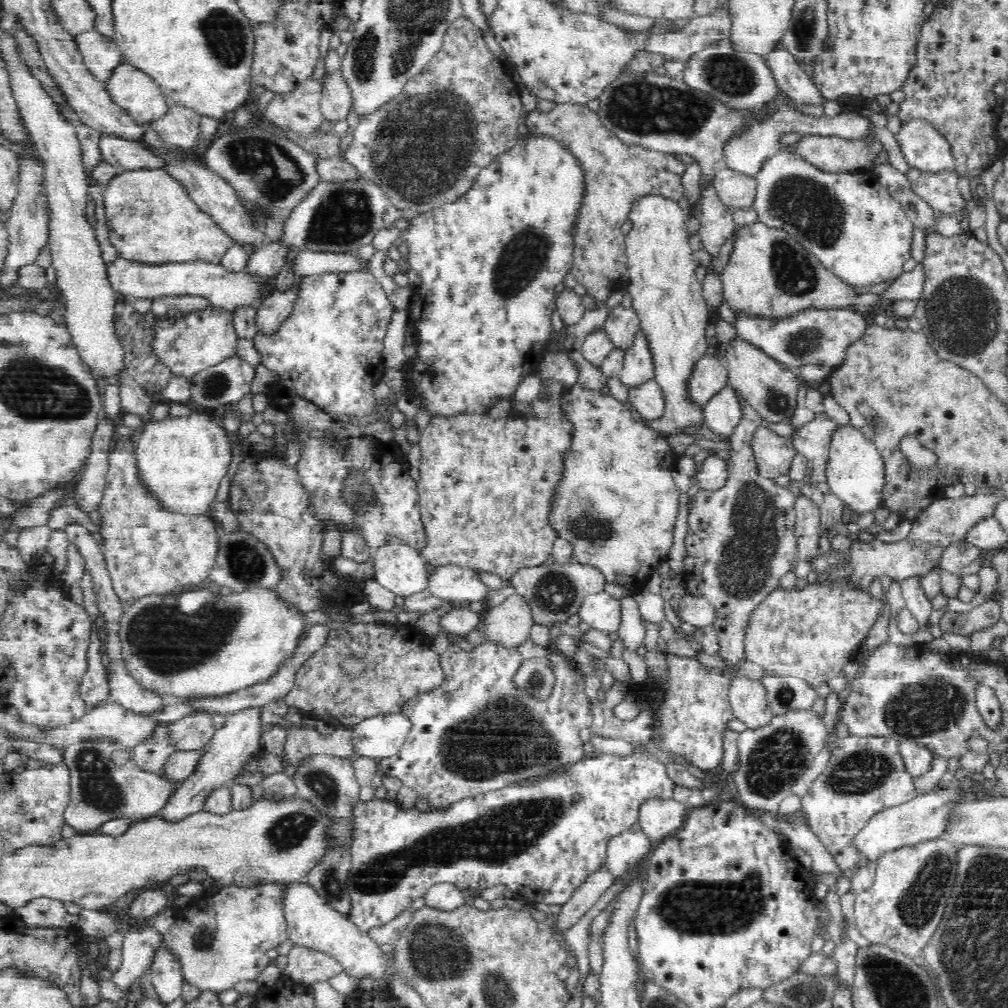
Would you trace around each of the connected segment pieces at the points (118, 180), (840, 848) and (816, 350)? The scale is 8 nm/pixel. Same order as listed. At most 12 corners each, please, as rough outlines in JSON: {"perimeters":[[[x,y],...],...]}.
{"perimeters":[[[166,170],[104,186],[118,257],[218,264],[234,246]],[[837,737],[800,798],[839,867],[870,817],[913,800],[899,741]],[[851,309],[776,323],[738,315],[737,338],[792,370],[830,373],[869,326]]]}

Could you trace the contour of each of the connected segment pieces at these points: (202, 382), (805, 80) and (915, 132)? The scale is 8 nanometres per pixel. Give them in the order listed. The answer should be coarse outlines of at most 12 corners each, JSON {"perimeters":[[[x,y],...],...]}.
{"perimeters":[[[230,355],[195,372],[187,404],[220,412],[250,392],[256,366]],[[783,50],[765,60],[775,83],[795,105],[826,102],[812,78]],[[928,119],[895,138],[912,169],[954,167],[951,144]]]}

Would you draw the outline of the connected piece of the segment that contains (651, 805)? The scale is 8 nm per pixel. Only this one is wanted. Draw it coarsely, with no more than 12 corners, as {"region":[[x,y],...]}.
{"region":[[651,799],[639,824],[655,844],[678,830],[689,805]]}

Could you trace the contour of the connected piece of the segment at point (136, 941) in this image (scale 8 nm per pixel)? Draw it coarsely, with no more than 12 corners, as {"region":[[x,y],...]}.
{"region":[[152,924],[124,931],[122,963],[111,978],[122,992],[148,972],[163,946]]}

